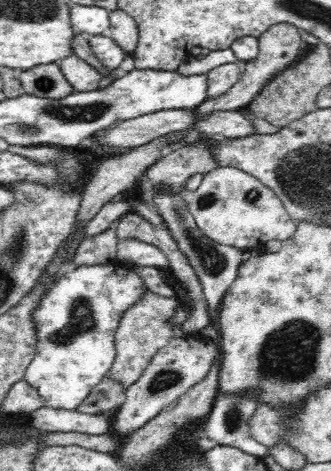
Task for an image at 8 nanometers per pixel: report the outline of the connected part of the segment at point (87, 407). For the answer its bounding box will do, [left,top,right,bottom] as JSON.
[77,376,126,414]

